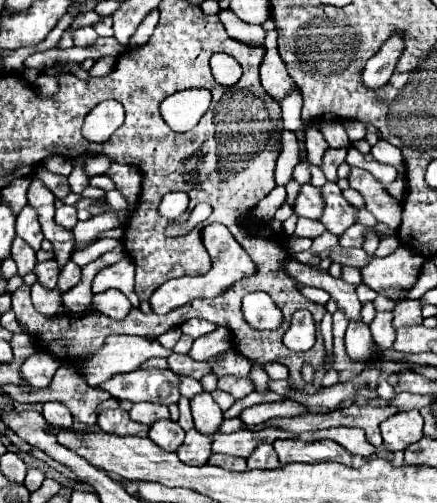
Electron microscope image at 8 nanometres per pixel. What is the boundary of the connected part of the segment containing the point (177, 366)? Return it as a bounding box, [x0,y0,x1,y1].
[167,353,209,379]

